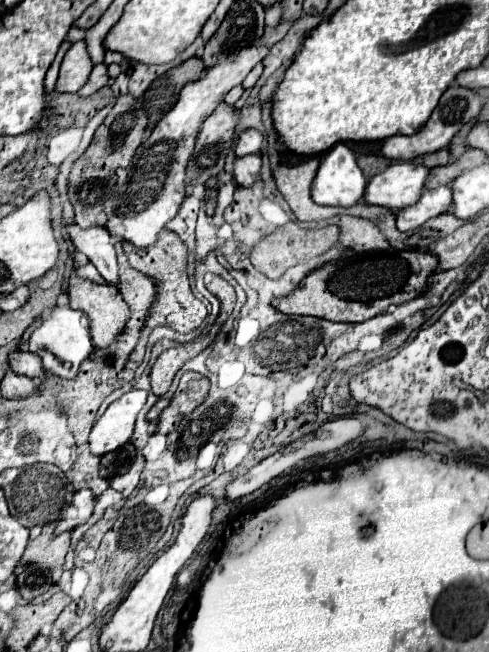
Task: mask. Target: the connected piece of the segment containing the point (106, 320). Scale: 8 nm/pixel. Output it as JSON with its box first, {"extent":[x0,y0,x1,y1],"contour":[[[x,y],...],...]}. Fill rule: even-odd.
{"extent":[66,272,130,348],"contour":[[[72,272],[70,280],[68,280],[66,294],[70,298],[70,308],[76,308],[76,310],[82,310],[82,312],[88,314],[92,344],[96,348],[108,348],[116,340],[116,334],[124,330],[124,324],[126,324],[128,314],[130,314],[126,302],[118,294],[118,288],[112,286],[112,284],[94,284],[94,282],[86,280],[86,278],[78,278]]]}

